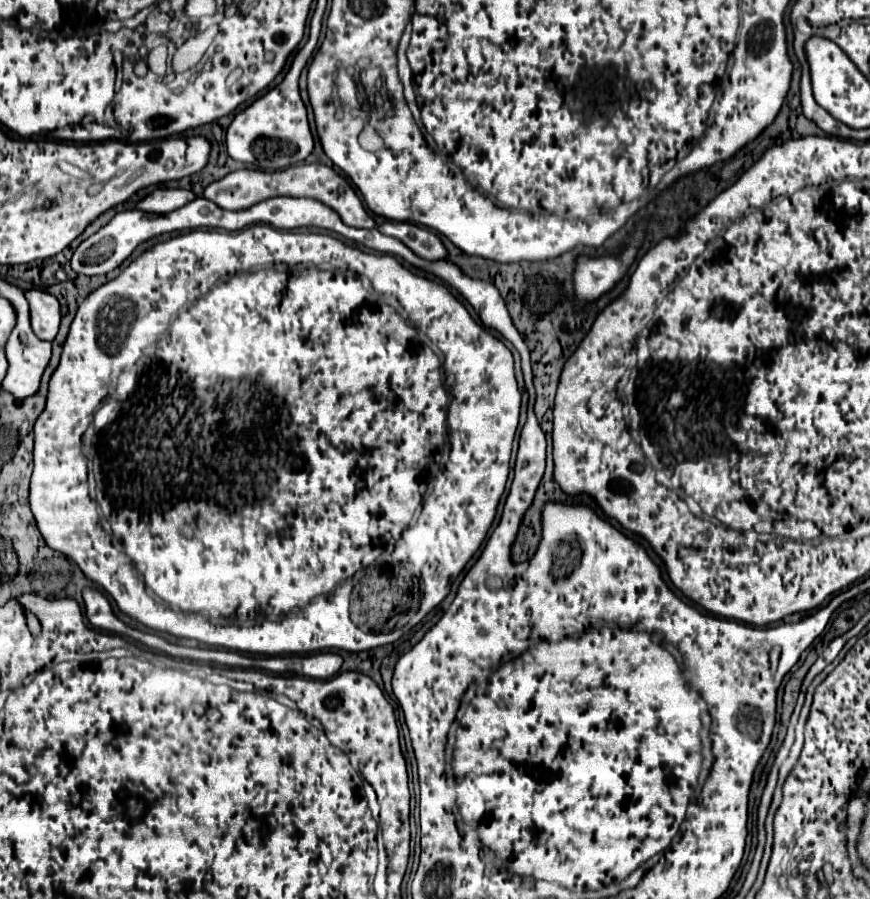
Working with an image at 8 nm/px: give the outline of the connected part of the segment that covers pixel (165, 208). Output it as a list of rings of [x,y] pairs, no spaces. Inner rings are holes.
[[[156,189],[136,203],[136,209],[150,213],[170,213],[196,199],[196,193],[186,189]]]

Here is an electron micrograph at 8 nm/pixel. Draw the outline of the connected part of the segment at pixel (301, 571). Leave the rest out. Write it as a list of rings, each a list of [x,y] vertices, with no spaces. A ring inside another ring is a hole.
[[[252,225],[252,227],[248,227],[248,229],[244,229],[244,231],[236,233],[236,235],[195,229],[182,234],[182,237],[174,237],[174,239],[170,239],[166,243],[160,243],[160,245],[152,247],[150,251],[142,253],[118,277],[114,277],[108,283],[104,283],[102,287],[98,287],[94,293],[90,293],[82,301],[82,305],[80,305],[80,309],[78,309],[78,313],[76,313],[76,317],[74,317],[74,321],[70,325],[70,333],[68,333],[68,339],[64,343],[60,365],[56,367],[56,371],[54,371],[54,375],[50,379],[46,409],[40,413],[40,417],[38,417],[36,425],[34,425],[34,473],[32,473],[32,481],[30,481],[30,507],[32,507],[32,513],[36,517],[38,529],[40,529],[42,537],[46,539],[46,543],[52,549],[60,551],[62,555],[68,555],[70,559],[74,559],[78,563],[78,567],[84,571],[84,575],[88,579],[96,581],[98,585],[102,585],[114,597],[114,601],[118,603],[118,607],[126,615],[130,615],[132,619],[136,619],[136,621],[149,629],[176,635],[179,638],[196,639],[196,641],[200,641],[204,645],[210,645],[210,647],[224,647],[224,649],[244,651],[244,653],[280,655],[280,653],[312,653],[312,651],[324,651],[324,649],[344,649],[344,651],[358,653],[358,651],[366,651],[366,649],[380,647],[380,645],[386,645],[386,643],[394,643],[408,629],[412,629],[418,621],[422,621],[426,617],[426,613],[432,611],[448,595],[450,581],[460,575],[460,571],[464,569],[464,565],[478,551],[480,543],[484,541],[484,537],[486,537],[486,533],[488,533],[488,529],[490,529],[490,525],[494,521],[498,501],[500,501],[500,497],[504,493],[504,485],[506,485],[506,479],[508,479],[508,469],[510,469],[512,439],[514,439],[514,431],[518,427],[518,413],[520,413],[520,391],[518,391],[516,377],[514,377],[514,361],[512,361],[510,349],[500,339],[496,339],[494,335],[490,335],[482,325],[478,325],[470,317],[470,313],[466,311],[466,307],[446,287],[438,285],[438,283],[434,283],[430,279],[424,279],[420,275],[414,275],[396,257],[364,253],[364,251],[348,247],[342,241],[338,241],[334,237],[328,237],[328,235],[316,235],[316,233],[306,235],[306,233],[278,231],[278,229],[270,227],[270,225]],[[360,277],[366,277],[370,281],[372,289],[378,295],[392,297],[396,301],[396,305],[392,307],[382,297],[378,297],[374,293],[368,293],[362,287]],[[166,331],[170,333],[172,347],[170,347]],[[418,331],[424,333],[444,353],[444,363],[442,363],[442,369],[446,371],[444,377],[438,373],[438,355],[428,345],[424,345],[420,341]],[[92,419],[94,419],[94,427],[96,427],[96,437],[94,437],[94,447],[92,447],[92,459],[96,461],[94,479],[96,479],[96,489],[102,491],[102,499],[100,499],[102,513],[104,513],[106,519],[110,519],[114,535],[118,539],[122,539],[122,543],[124,543],[126,553],[130,555],[130,559],[134,559],[134,563],[138,563],[138,571],[142,571],[142,577],[146,579],[146,591],[150,591],[150,595],[146,595],[146,597],[144,595],[142,597],[126,597],[126,581],[114,581],[114,547],[112,547],[112,543],[110,545],[100,545],[100,543],[108,543],[108,533],[106,533],[106,529],[102,525],[102,519],[98,515],[98,505],[90,499],[90,493],[88,493],[88,475],[82,475],[82,435],[84,435],[84,431],[86,431],[86,427],[88,427],[88,423]],[[446,435],[448,435],[448,441],[450,441],[450,455],[448,455],[448,463],[444,465],[444,469],[440,469],[438,463],[434,461],[436,459],[434,455],[442,447],[442,439]],[[132,441],[136,443],[134,467],[132,467]],[[128,467],[130,467],[130,471],[158,471],[158,475],[136,475],[136,477],[132,477],[134,473],[128,473]],[[114,515],[120,515],[120,521],[112,521]],[[386,549],[388,549],[388,557],[380,557]]]

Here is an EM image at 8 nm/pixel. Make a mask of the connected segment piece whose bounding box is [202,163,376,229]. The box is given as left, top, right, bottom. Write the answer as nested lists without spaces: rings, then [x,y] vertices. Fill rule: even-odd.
[[[316,163],[296,165],[296,167],[282,169],[282,171],[260,171],[260,169],[234,171],[230,175],[226,175],[224,179],[210,183],[202,193],[202,197],[206,197],[206,199],[214,201],[218,207],[230,209],[230,211],[246,209],[254,203],[260,203],[262,199],[278,197],[278,195],[316,199],[316,201],[328,205],[330,209],[334,209],[340,215],[340,219],[350,227],[358,227],[358,229],[374,229],[376,227],[376,221],[366,213],[356,191],[332,167],[316,165]]]

